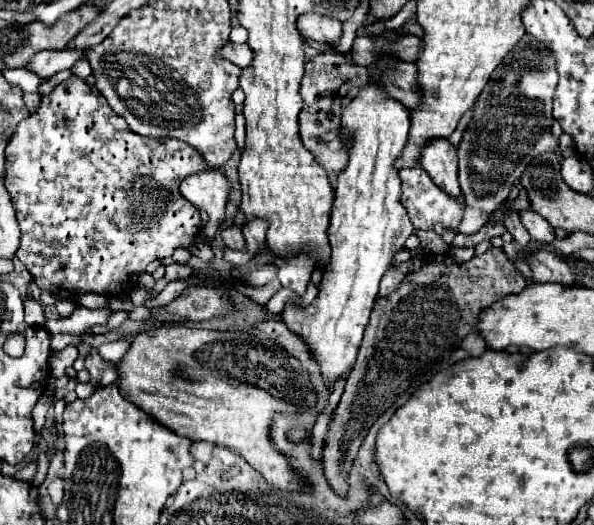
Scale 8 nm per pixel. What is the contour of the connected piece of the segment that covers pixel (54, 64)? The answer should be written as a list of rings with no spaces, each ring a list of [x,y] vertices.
[[[43,50],[31,58],[27,70],[37,74],[41,80],[49,80],[61,70],[69,70],[85,52],[81,50]]]

